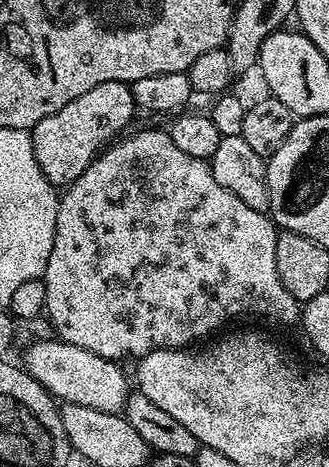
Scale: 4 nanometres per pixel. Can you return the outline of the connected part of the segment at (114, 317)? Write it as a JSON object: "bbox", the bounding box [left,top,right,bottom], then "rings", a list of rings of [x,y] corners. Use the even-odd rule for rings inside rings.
{"bbox":[43,128,299,362],"rings":[[[149,128],[146,132],[128,136],[106,147],[91,162],[91,166],[87,166],[87,170],[79,174],[77,181],[60,193],[57,201],[55,242],[51,246],[51,258],[47,258],[47,270],[43,277],[47,290],[44,315],[49,316],[53,323],[53,328],[57,331],[54,332],[56,339],[71,346],[83,346],[83,350],[91,350],[91,354],[99,354],[108,360],[126,362],[125,360],[132,361],[160,348],[183,348],[194,342],[204,341],[209,338],[204,336],[217,331],[220,333],[224,324],[229,324],[240,316],[262,316],[265,320],[296,325],[299,320],[299,302],[294,296],[287,294],[283,282],[279,282],[279,270],[275,270],[275,242],[279,229],[272,219],[266,213],[251,210],[251,206],[235,198],[231,190],[223,190],[223,186],[215,182],[210,161],[183,154],[183,150],[179,150],[179,146],[171,142],[168,131],[161,129],[160,132],[157,128]]]}

